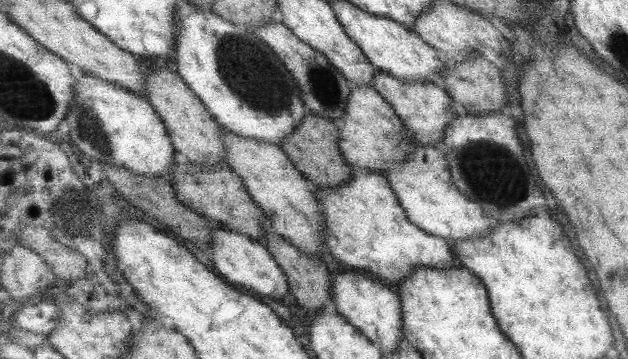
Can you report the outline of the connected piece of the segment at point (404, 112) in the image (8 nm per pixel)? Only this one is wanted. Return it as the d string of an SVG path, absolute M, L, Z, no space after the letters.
M378 70L375 79L373 80L372 86L385 97L387 101L395 108L397 115L406 124L405 127L413 132L413 136L419 140L422 144L437 146L445 139L447 128L449 128L450 123L456 120L460 113L456 110L454 106L454 99L450 96L446 88L443 90L440 86L432 82L425 80L424 82L406 82L405 80L400 80L390 73L382 72Z

